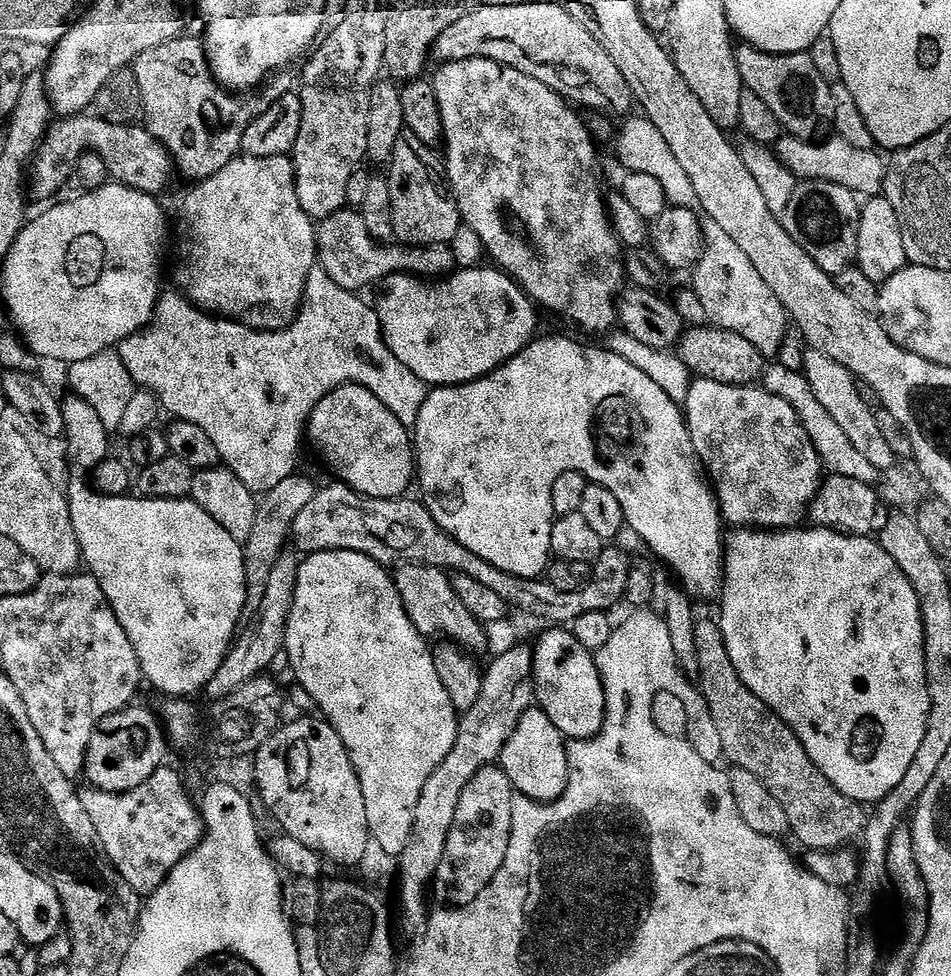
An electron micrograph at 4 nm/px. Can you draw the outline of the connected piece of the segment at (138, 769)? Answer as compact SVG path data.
M129 706L120 712L110 714L96 726L96 733L90 738L90 746L84 763L84 776L93 788L101 788L104 792L129 792L142 782L150 779L155 772L165 767L164 755L170 752L167 736L164 735L163 723L155 711L148 708Z

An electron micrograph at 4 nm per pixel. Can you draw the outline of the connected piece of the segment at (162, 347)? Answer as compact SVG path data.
M317 266L310 270L310 278L304 291L304 307L300 309L300 315L296 317L296 321L289 328L283 328L277 332L259 332L253 328L242 326L233 320L225 320L211 315L205 312L203 308L196 307L183 292L179 290L171 291L165 291L161 295L156 304L156 313L152 315L150 323L141 332L134 333L133 336L120 343L118 351L122 362L126 362L126 370L130 370L130 378L134 383L143 391L153 392L158 398L161 409L167 415L169 412L169 417L194 422L194 426L206 430L206 435L213 440L214 446L218 450L223 467L229 468L234 474L238 474L238 478L242 478L242 482L246 482L246 486L254 494L263 494L274 490L274 486L280 485L284 479L294 475L297 471L296 455L300 452L300 443L305 443L306 425L308 419L312 417L314 406L318 406L318 402L322 402L322 398L336 388L341 388L347 384L362 386L366 390L370 390L370 394L374 394L374 398L378 398L378 402L382 402L382 406L386 406L386 410L390 410L390 414L394 414L394 418L398 418L398 422L409 426L415 426L418 422L418 414L422 414L422 402L426 402L430 391L429 385L424 384L422 378L418 378L418 374L414 374L414 370L402 366L402 362L398 362L398 358L394 358L394 354L388 349L384 341L384 335L380 329L380 319L375 307L369 301L367 304L363 300L365 298L363 295L342 290L342 286L338 286L334 282L334 278L330 278L330 274L326 274L324 268Z

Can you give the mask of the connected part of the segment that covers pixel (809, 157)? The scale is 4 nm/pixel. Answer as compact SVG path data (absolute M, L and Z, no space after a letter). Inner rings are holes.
M787 134L781 136L780 141L774 145L774 151L780 161L794 173L797 181L834 182L838 186L846 186L846 190L864 198L883 193L884 180L888 176L888 164L880 157L879 151L858 150L854 146L850 146L850 142L839 138L832 138L827 142L813 142L799 140Z

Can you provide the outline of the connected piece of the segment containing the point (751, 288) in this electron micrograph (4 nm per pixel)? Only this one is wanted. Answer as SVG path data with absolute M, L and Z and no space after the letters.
M710 219L704 220L704 252L694 268L694 274L696 293L706 305L706 314L715 327L740 334L752 342L765 358L775 357L779 353L790 332L788 311L784 309L774 290L766 286L762 274L754 270L750 258L742 254L738 242L734 242L730 234L722 230L722 226Z

